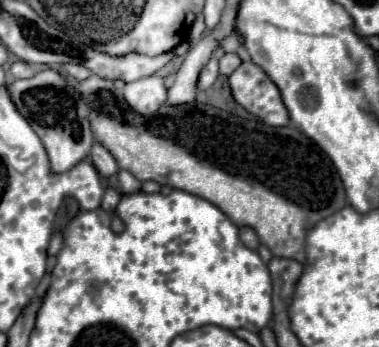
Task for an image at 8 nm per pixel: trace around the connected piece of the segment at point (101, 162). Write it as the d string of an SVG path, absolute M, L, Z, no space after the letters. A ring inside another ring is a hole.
M94 143L94 145L92 145L90 161L92 161L92 165L98 169L98 173L104 175L104 177L110 177L110 175L114 175L114 173L118 171L116 159L114 159L114 157L110 155L110 151L108 151L104 145L100 145L100 143Z

